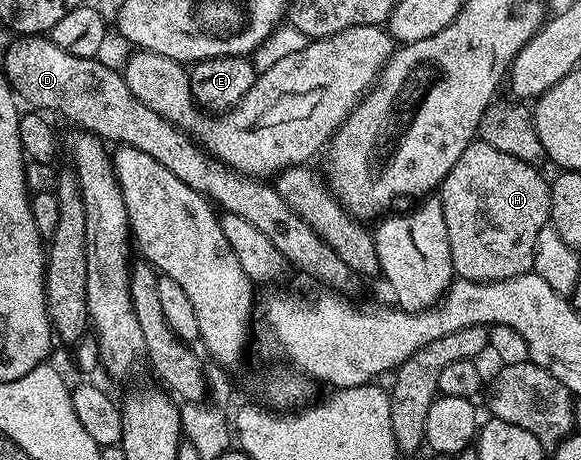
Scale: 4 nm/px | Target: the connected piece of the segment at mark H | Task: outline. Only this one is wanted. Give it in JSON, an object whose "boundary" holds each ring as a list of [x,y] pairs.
{"boundary":[[[479,139],[469,143],[466,151],[462,151],[462,155],[458,155],[458,163],[454,163],[454,167],[450,167],[446,179],[440,184],[438,196],[442,203],[442,215],[446,215],[446,235],[450,235],[452,272],[459,280],[501,281],[502,279],[517,277],[523,273],[533,272],[534,247],[538,243],[538,231],[542,231],[542,227],[549,224],[548,216],[550,215],[550,191],[548,190],[550,181],[547,176],[544,178],[539,173],[540,171],[537,166],[522,163],[522,159],[514,159],[514,155],[506,155],[506,151],[498,151],[498,147],[490,147],[490,143]]]}

